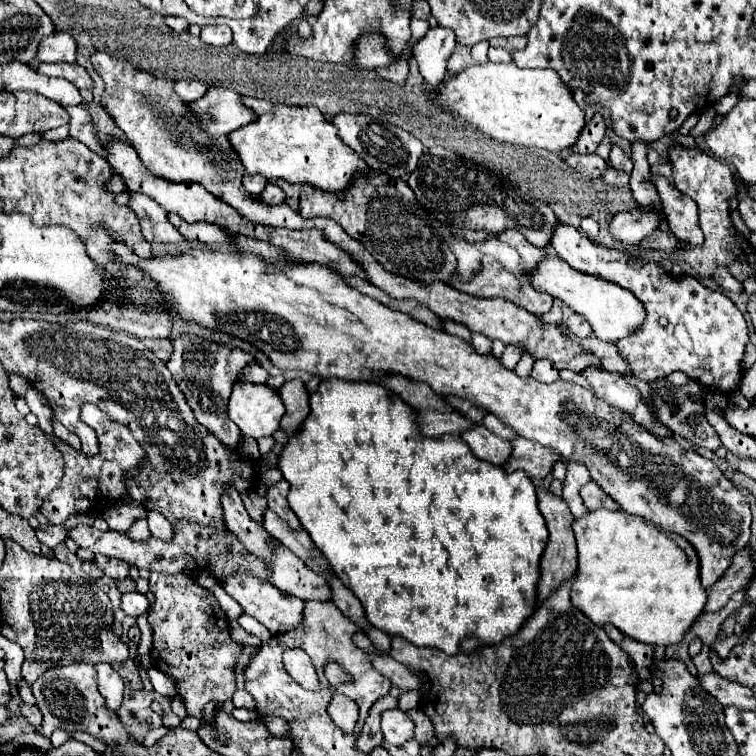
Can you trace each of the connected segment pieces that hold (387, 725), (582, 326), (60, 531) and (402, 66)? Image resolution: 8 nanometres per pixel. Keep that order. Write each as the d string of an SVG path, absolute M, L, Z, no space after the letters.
M391 709L381 715L381 729L383 729L383 737L387 743L403 745L407 739L413 737L415 725L403 711Z
M577 313L567 319L567 327L569 327L577 337L589 337L589 335L591 335L591 325L587 325L587 321L583 321L583 317L579 317Z
M49 525L49 527L39 527L37 531L35 531L35 535L39 537L39 541L43 543L43 545L47 545L47 547L55 547L55 545L59 545L59 543L63 543L65 541L65 537L67 537L67 529L65 529L65 525Z
M395 61L391 67L377 69L377 73L379 73L383 79L389 79L389 81L393 81L393 83L405 83L407 73L409 73L409 65L407 65L407 61Z

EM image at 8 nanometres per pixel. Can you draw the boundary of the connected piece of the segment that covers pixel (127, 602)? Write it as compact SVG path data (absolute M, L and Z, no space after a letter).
M133 591L133 593L125 593L121 597L121 609L127 613L127 615L133 615L133 617L139 617L143 615L147 609L149 609L149 601L145 595Z

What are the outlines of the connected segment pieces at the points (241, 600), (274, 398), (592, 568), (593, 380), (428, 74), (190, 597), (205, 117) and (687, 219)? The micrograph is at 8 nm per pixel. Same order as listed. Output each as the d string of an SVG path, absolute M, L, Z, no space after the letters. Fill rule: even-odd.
M235 573L235 577L227 577L227 581L219 581L219 585L229 593L243 609L243 613L255 617L259 623L263 623L273 635L285 633L301 623L303 619L303 601L297 597L283 597L279 589L269 585L267 581L259 581L259 577L251 577L247 573Z
M235 383L229 399L229 419L245 437L267 437L279 429L285 413L275 389L263 383Z
M597 509L597 511L591 511L589 515L581 517L581 519L575 519L573 523L573 531L575 531L575 537L577 537L577 553L579 553L579 569L577 569L577 577L575 577L575 583L571 587L571 601L573 605L583 611L595 625L603 627L605 623L613 623L617 629L621 629L627 637L633 637L635 641L639 643L647 643L647 645L663 645L663 647L669 647L669 645L679 645L683 641L683 637L687 635L687 631L697 623L699 615L703 613L705 609L705 601L707 601L707 595L705 595L705 589L701 587L701 581L699 581L699 557L695 553L695 549L679 535L675 533L665 533L661 529L657 529L655 525L651 525L647 519L641 519L641 517L635 517L635 515L629 515L625 511L607 511L607 509Z
M585 369L585 373L581 377L587 379L595 397L603 399L605 403L609 403L615 409L621 409L621 411L629 413L639 425L645 425L655 435L661 435L661 437L671 435L671 431L667 427L663 427L659 423L655 425L651 421L651 411L641 401L639 389L629 385L627 377L623 377L619 373L611 373L607 369Z
M433 27L413 47L413 57L419 63L419 71L429 85L439 85L445 79L445 65L455 47L455 33L451 29Z
M153 571L149 585L155 595L155 603L149 609L149 623L153 629L151 663L177 681L177 691L185 701L187 713L203 721L207 703L223 705L235 693L233 665L241 645L229 637L227 617L213 593L197 585L195 579L183 573L163 575Z
M209 87L207 93L187 105L195 125L203 127L211 137L223 137L231 131L251 123L255 119L253 111L245 107L237 93L225 87Z
M655 177L655 179L651 179L651 183L655 185L655 189L661 197L661 209L667 215L671 233L679 241L685 241L691 245L701 245L703 233L699 227L695 201L689 199L679 189L675 189L675 185L665 177Z

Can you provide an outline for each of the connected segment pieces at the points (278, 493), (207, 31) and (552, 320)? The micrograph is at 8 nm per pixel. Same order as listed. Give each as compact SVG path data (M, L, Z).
M279 481L277 485L273 485L267 491L269 509L275 511L279 517L283 517L283 521L287 521L291 525L291 529L301 529L299 519L295 517L295 513L291 511L291 507L287 503L287 493L289 493L289 483L287 481Z
M211 25L201 29L201 41L207 45L229 45L231 43L231 29L227 25Z
M555 301L553 309L551 309L547 315L543 315L543 321L547 321L549 325L559 325L559 323L563 321L563 313L561 313L561 307L563 307L563 301Z

